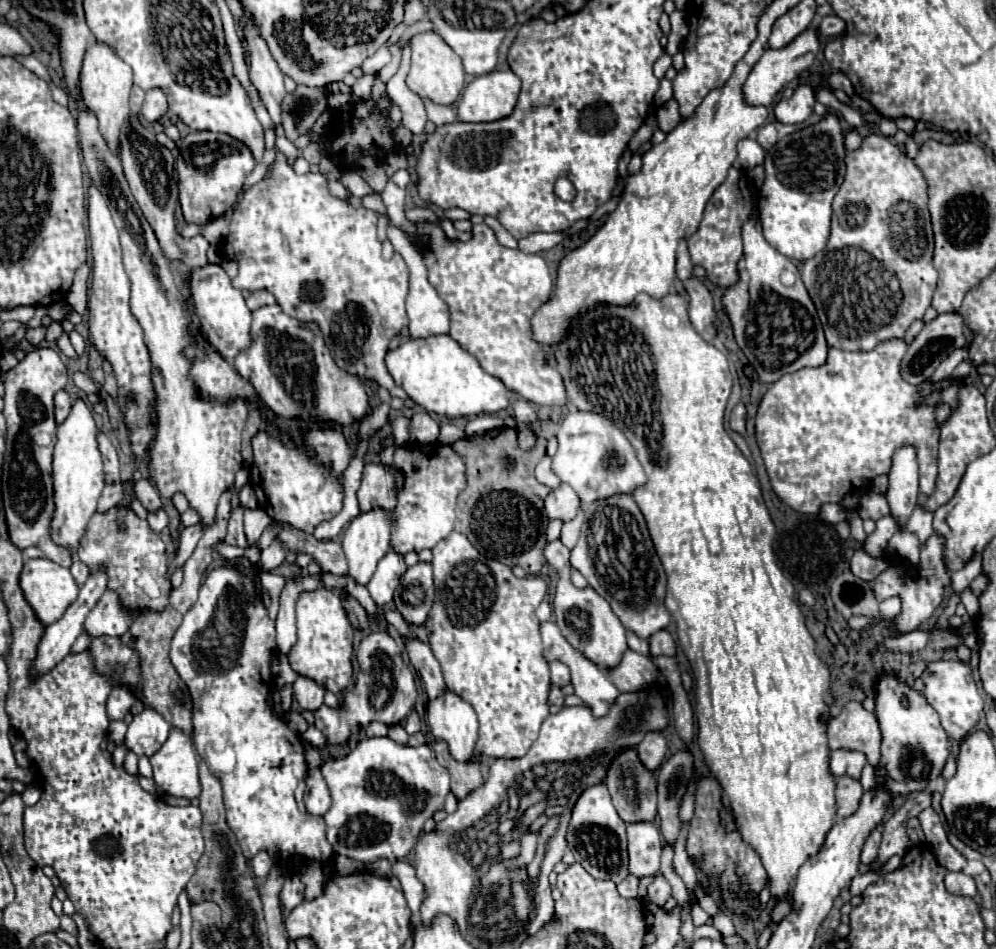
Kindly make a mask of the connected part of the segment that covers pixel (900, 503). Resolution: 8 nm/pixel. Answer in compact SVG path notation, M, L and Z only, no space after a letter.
M899 446L893 454L893 464L889 470L889 490L887 500L891 514L899 524L905 524L919 500L919 468L915 446Z

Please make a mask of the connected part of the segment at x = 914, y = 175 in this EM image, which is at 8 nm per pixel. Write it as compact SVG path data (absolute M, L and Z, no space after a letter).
M881 134L865 136L857 150L845 154L845 166L847 166L845 180L833 198L833 224L831 224L829 242L827 242L825 250L821 250L817 256L805 260L803 270L801 270L801 278L805 282L805 288L807 288L813 304L817 306L817 314L821 318L829 346L839 348L839 350L849 350L849 352L869 352L883 340L901 338L905 334L905 330L909 328L909 324L913 320L921 320L925 310L931 306L931 296L933 296L935 286L937 286L937 270L933 266L933 232L931 232L931 218L929 218L929 210L927 210L925 178L921 178L921 170L917 170L917 166L913 166L913 160L907 154L899 152L897 144L893 144L887 136L881 136Z

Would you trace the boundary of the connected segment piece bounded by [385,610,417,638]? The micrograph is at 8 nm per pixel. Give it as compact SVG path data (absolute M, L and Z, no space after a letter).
M387 610L387 612L385 612L385 618L387 618L387 622L391 622L391 624L399 630L399 634L403 634L403 638L415 638L415 636L417 636L415 632L411 632L411 628L405 624L405 620L403 620L397 612Z

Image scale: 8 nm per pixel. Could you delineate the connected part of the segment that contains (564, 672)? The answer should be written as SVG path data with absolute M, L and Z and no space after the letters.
M549 662L549 668L551 668L551 684L553 686L563 688L563 686L567 686L571 682L569 668L563 662Z

